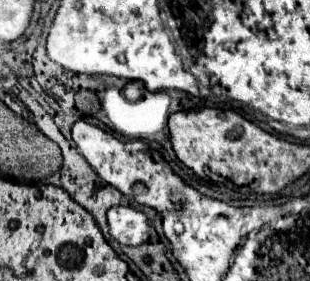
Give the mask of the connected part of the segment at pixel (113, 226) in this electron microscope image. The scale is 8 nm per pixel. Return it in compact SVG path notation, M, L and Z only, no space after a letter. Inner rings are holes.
M112 206L108 210L108 228L112 240L122 246L140 246L148 240L148 218L130 206Z

